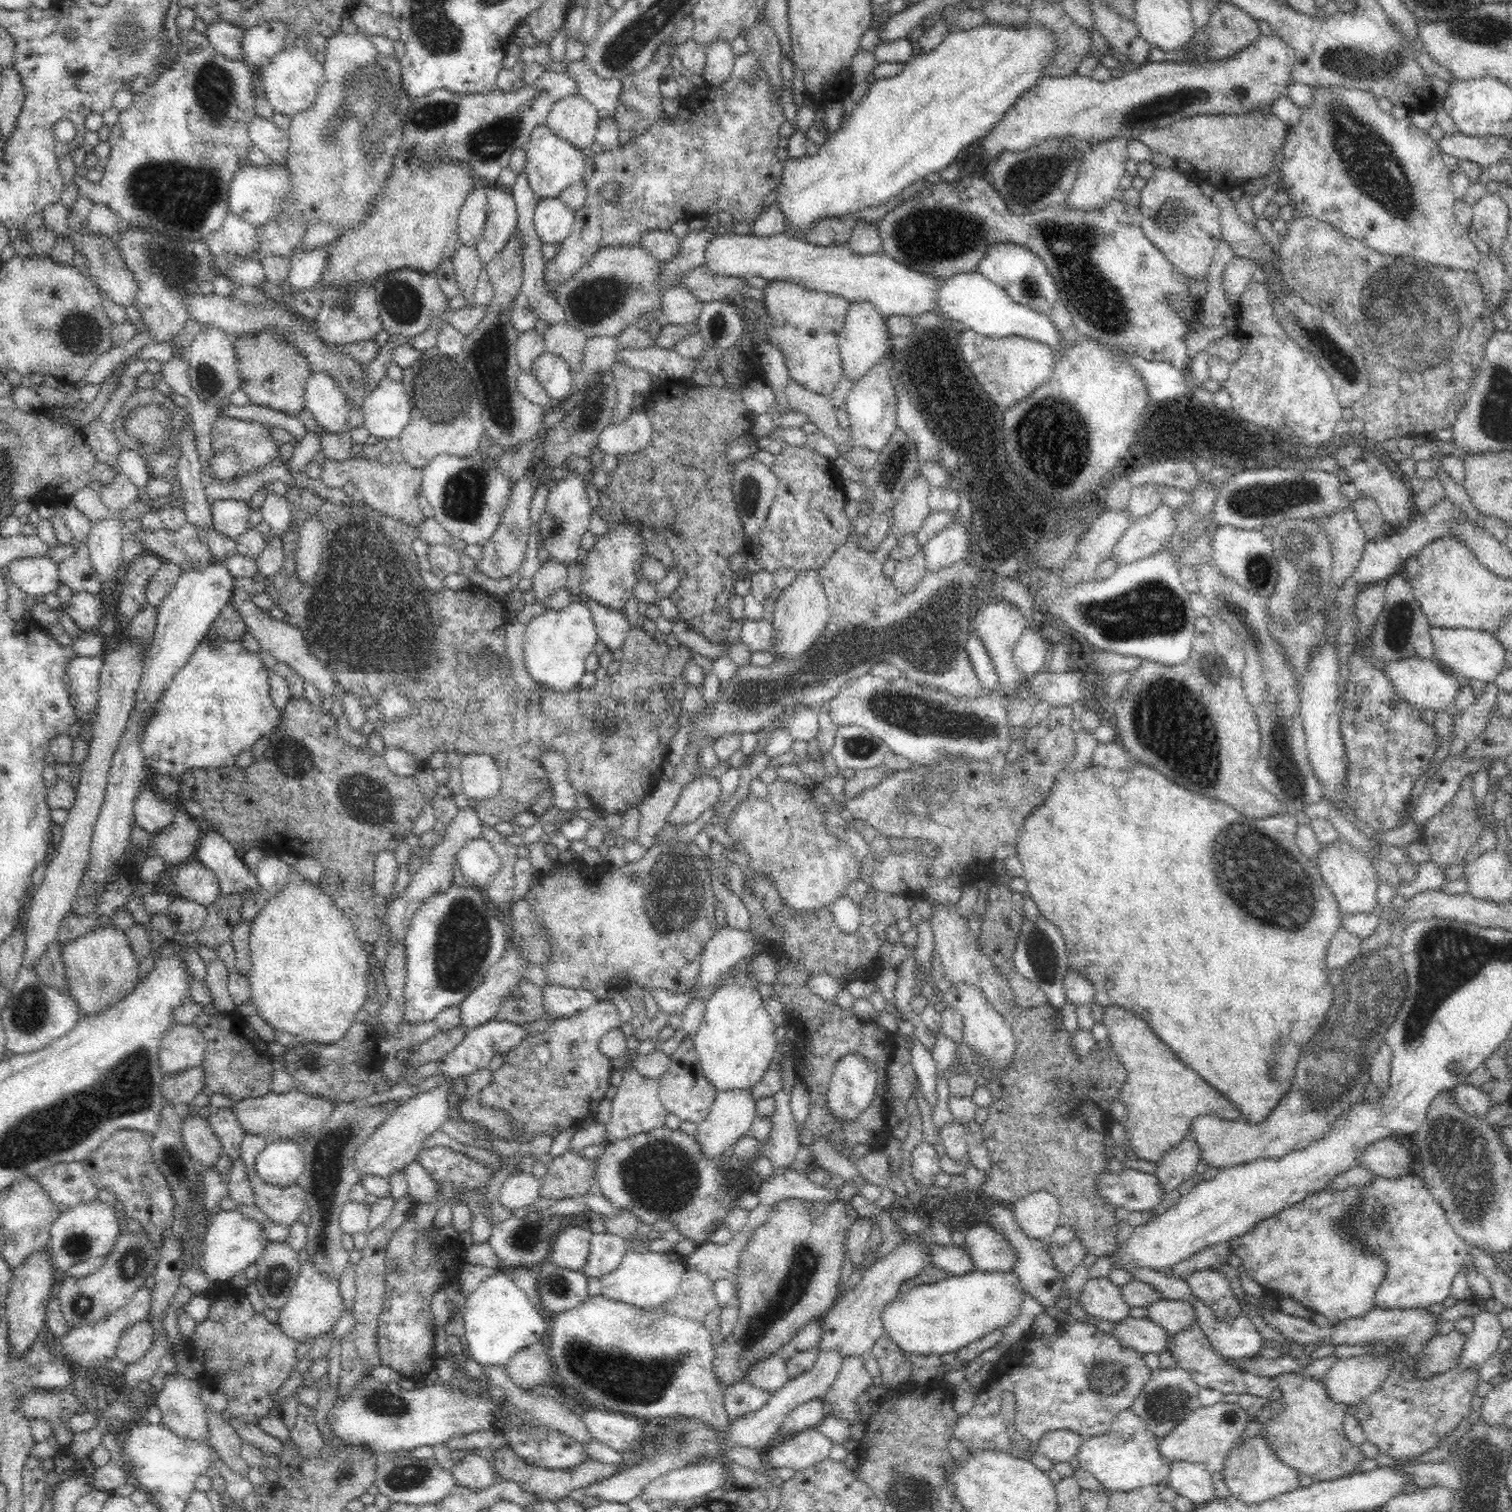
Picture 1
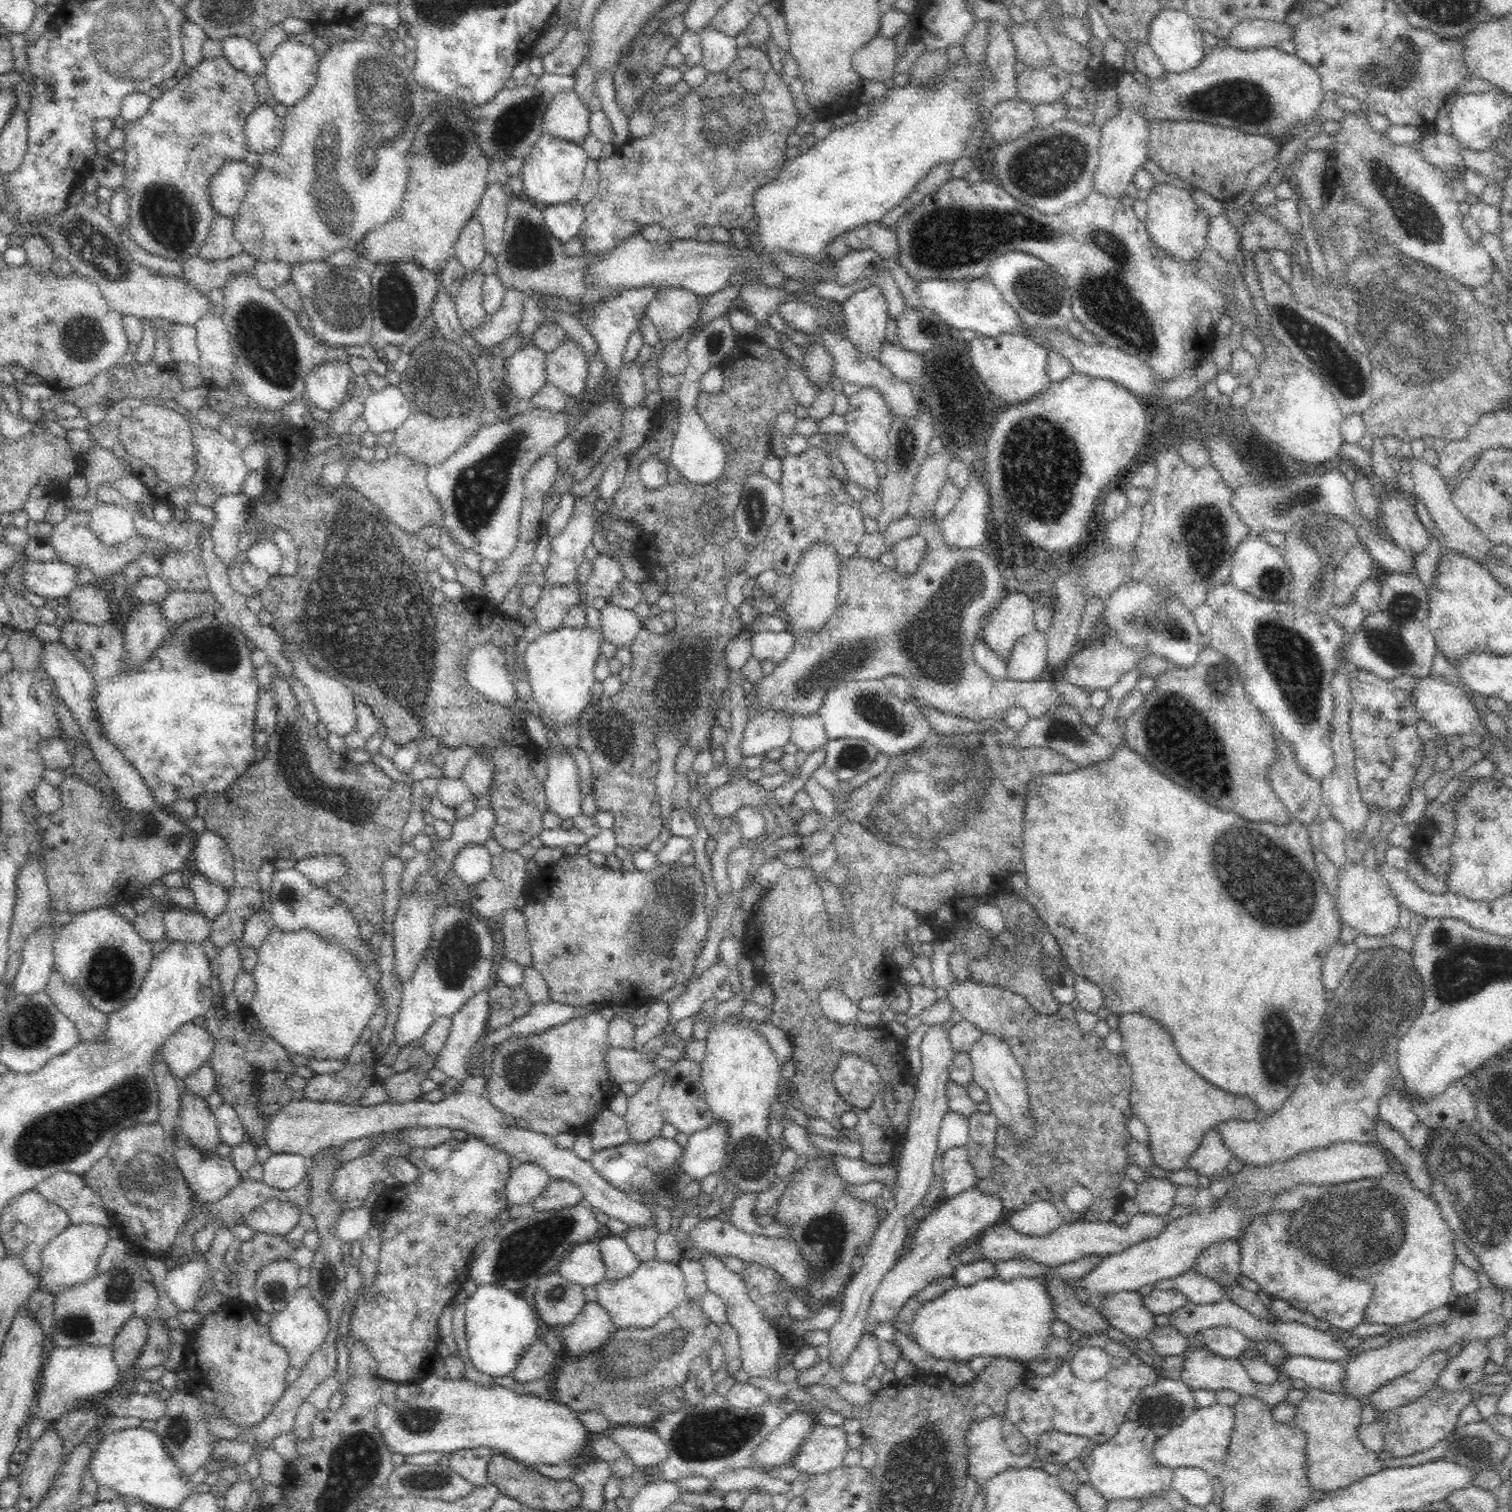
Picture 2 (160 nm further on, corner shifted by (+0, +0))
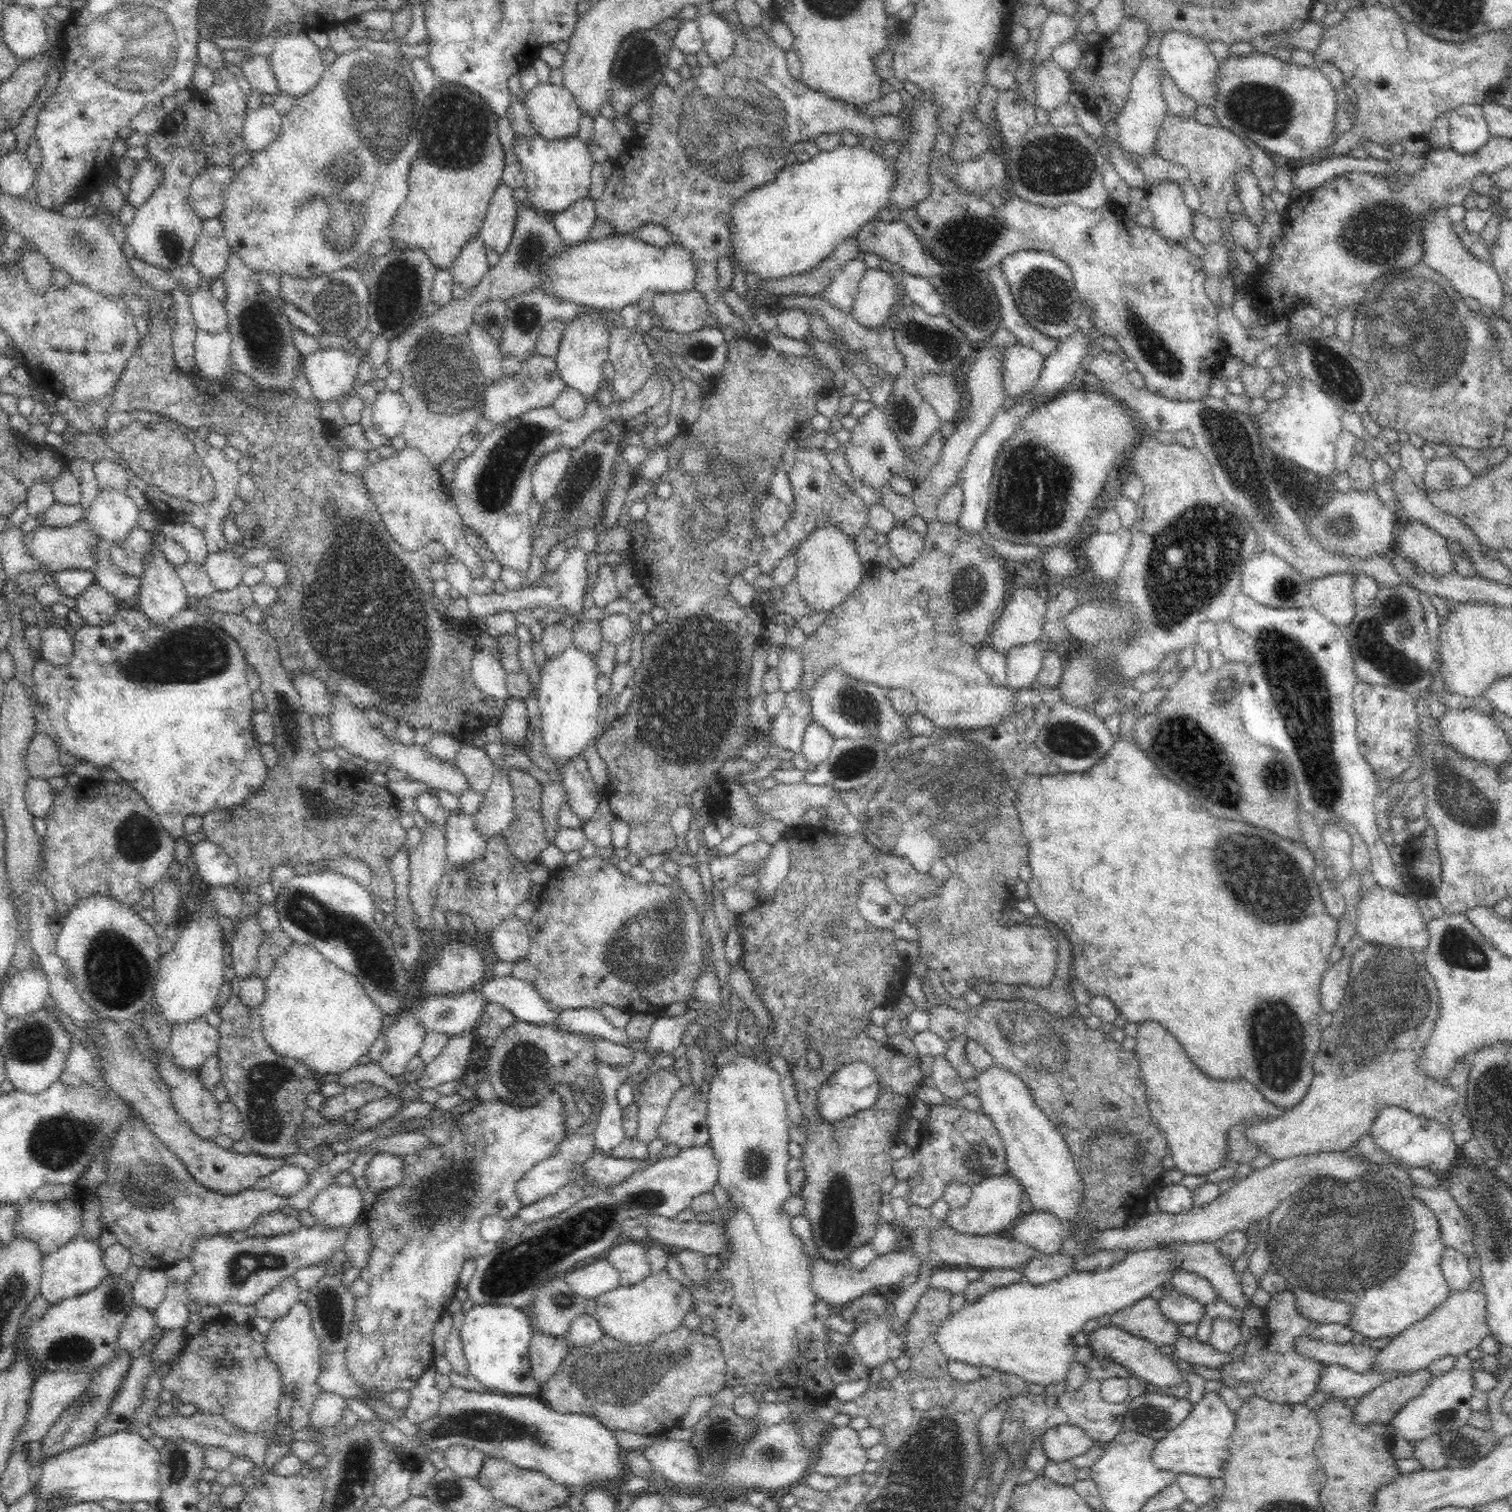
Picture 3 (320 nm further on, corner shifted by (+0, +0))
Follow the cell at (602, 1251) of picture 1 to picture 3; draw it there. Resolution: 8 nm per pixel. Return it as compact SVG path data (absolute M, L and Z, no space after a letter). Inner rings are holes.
M640 1241L616 1245L606 1259L619 1272L620 1284L624 1287L639 1283L652 1273L647 1249Z

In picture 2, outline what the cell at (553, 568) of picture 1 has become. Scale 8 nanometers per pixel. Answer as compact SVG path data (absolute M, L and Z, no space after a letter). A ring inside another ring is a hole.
M564 586L564 588L552 588L542 590L542 598L533 609L537 619L538 632L552 634L558 632L570 614L570 610L580 606L581 593L578 586Z

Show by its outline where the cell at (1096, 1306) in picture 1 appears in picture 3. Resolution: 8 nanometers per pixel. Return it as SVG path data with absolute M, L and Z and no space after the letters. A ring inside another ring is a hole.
M1146 1297L1114 1313L1111 1325L1133 1337L1153 1342L1157 1347L1171 1346L1182 1336L1179 1326L1161 1311L1159 1301Z

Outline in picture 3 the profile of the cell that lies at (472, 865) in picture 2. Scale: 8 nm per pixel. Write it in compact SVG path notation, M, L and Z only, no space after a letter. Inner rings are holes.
M459 809L446 815L445 846L450 867L478 861L487 848L487 839L476 828L475 817Z

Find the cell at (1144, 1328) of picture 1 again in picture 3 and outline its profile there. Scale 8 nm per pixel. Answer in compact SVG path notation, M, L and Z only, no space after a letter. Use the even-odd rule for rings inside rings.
M1182 1335L1173 1344L1175 1353L1185 1364L1198 1364L1198 1366L1206 1366L1210 1370L1220 1369L1225 1364L1231 1362L1231 1359L1240 1360L1241 1357L1234 1358L1232 1354L1226 1352L1218 1352L1214 1350L1207 1342L1191 1339Z

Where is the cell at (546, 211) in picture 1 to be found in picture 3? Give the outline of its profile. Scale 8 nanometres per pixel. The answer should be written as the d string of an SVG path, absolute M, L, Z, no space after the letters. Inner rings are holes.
M589 196L576 201L570 208L551 216L551 220L565 245L584 243L596 220L596 203Z

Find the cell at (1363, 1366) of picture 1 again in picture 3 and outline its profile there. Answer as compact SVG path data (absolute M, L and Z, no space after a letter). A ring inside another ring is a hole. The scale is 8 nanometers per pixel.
M1474 1278L1465 1290L1452 1291L1422 1321L1390 1338L1389 1343L1377 1354L1375 1371L1388 1374L1392 1370L1404 1370L1413 1373L1426 1369L1438 1358L1466 1355L1468 1350L1478 1349L1480 1342L1488 1336L1486 1306L1483 1282Z

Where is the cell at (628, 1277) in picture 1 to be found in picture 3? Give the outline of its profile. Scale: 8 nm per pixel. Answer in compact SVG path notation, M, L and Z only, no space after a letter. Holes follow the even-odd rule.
M668 1272L651 1273L639 1283L620 1286L595 1298L595 1317L604 1336L628 1346L644 1346L685 1326L685 1316L692 1305L688 1287L672 1279Z

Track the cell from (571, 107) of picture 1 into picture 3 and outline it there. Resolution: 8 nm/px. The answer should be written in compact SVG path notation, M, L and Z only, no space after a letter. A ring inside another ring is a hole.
M540 84L525 95L524 106L535 135L547 140L577 136L581 113L572 94L564 86Z

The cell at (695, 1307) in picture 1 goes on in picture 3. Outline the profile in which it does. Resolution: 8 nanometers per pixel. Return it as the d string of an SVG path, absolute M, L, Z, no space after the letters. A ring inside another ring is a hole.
M682 1326L644 1346L628 1346L608 1336L588 1346L570 1346L556 1374L541 1384L541 1398L556 1412L592 1417L612 1432L663 1436L682 1421L696 1396L717 1398L720 1390L726 1387L726 1381L724 1355L718 1339L701 1331L689 1332Z

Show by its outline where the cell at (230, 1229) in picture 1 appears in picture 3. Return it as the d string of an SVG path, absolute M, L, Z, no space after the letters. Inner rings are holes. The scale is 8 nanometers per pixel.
M169 1283L164 1300L153 1311L156 1328L164 1334L184 1330L193 1312L186 1307L186 1302L186 1284L179 1286Z

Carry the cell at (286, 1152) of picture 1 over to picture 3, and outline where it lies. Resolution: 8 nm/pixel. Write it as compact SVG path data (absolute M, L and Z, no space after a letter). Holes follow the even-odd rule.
M288 1164L272 1173L269 1190L275 1196L290 1200L298 1192L302 1192L308 1186L308 1182L310 1182L310 1176L302 1167Z

